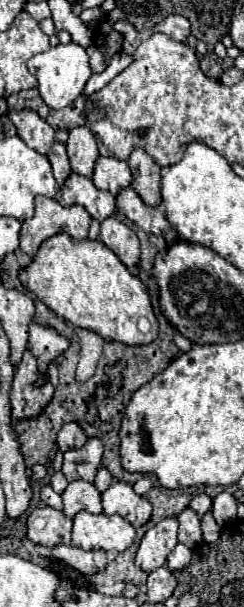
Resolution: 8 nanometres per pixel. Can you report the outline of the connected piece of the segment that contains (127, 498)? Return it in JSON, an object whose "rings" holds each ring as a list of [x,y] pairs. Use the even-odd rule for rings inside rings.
{"rings":[[[114,481],[104,493],[102,493],[102,507],[104,515],[120,515],[126,521],[130,521],[132,527],[142,527],[150,515],[152,505],[146,501],[146,497],[140,497],[134,493],[132,485],[124,481]]]}

